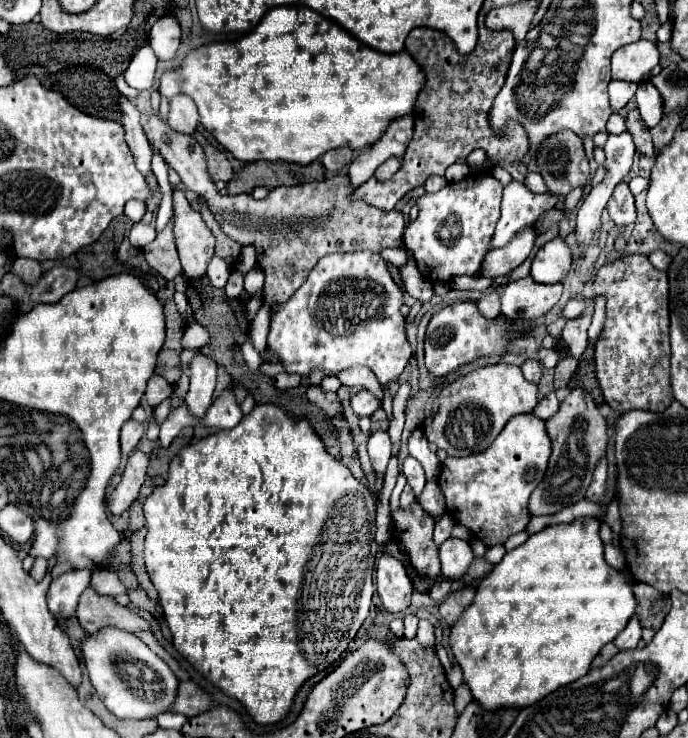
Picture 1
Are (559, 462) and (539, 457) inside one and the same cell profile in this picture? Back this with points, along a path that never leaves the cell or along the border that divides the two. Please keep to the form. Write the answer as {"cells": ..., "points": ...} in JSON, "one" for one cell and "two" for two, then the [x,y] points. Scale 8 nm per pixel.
{"cells":"two","points":[[531,496],[538,483],[542,482],[542,479],[545,477],[549,458],[552,454],[552,442],[550,441],[549,433],[546,433],[546,421]]}

